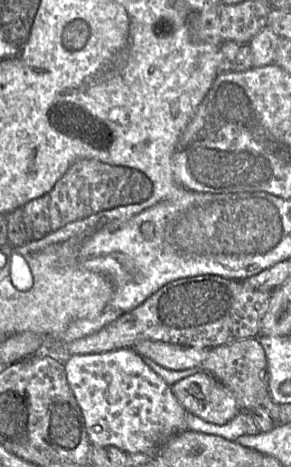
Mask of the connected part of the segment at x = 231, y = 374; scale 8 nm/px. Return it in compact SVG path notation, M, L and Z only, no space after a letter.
M250 337L209 349L202 370L213 375L231 392L243 412L262 406L270 394L268 362L259 338Z

